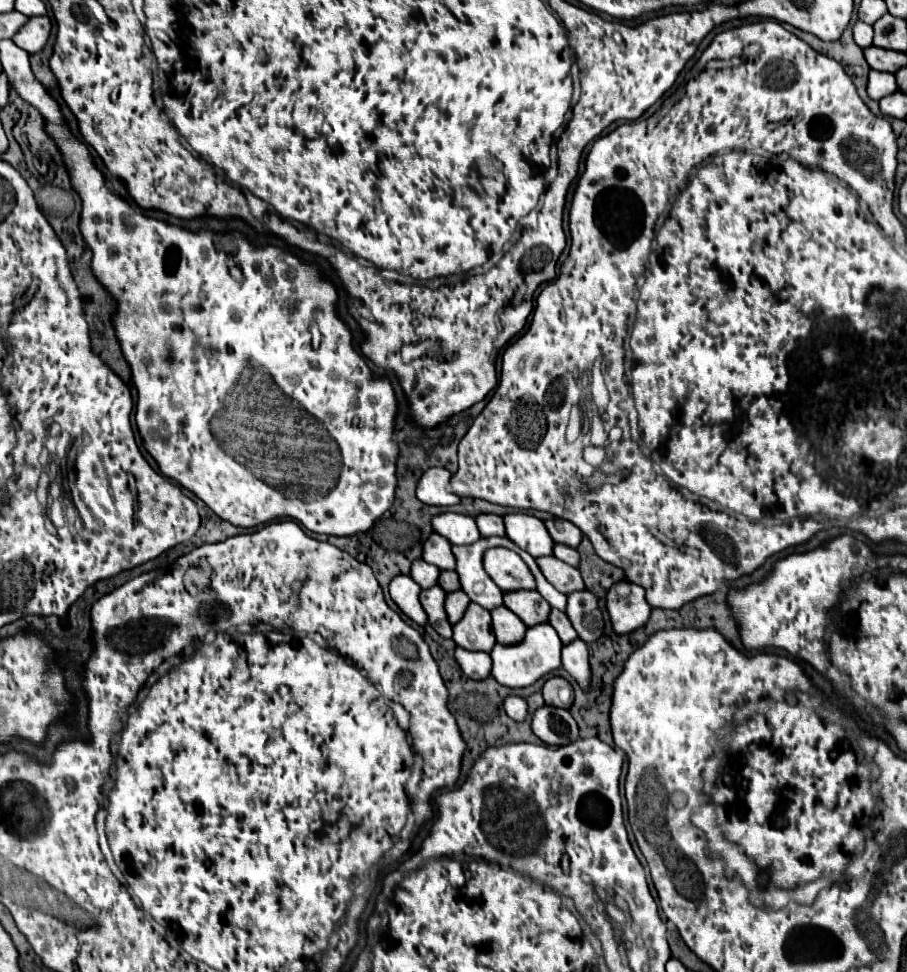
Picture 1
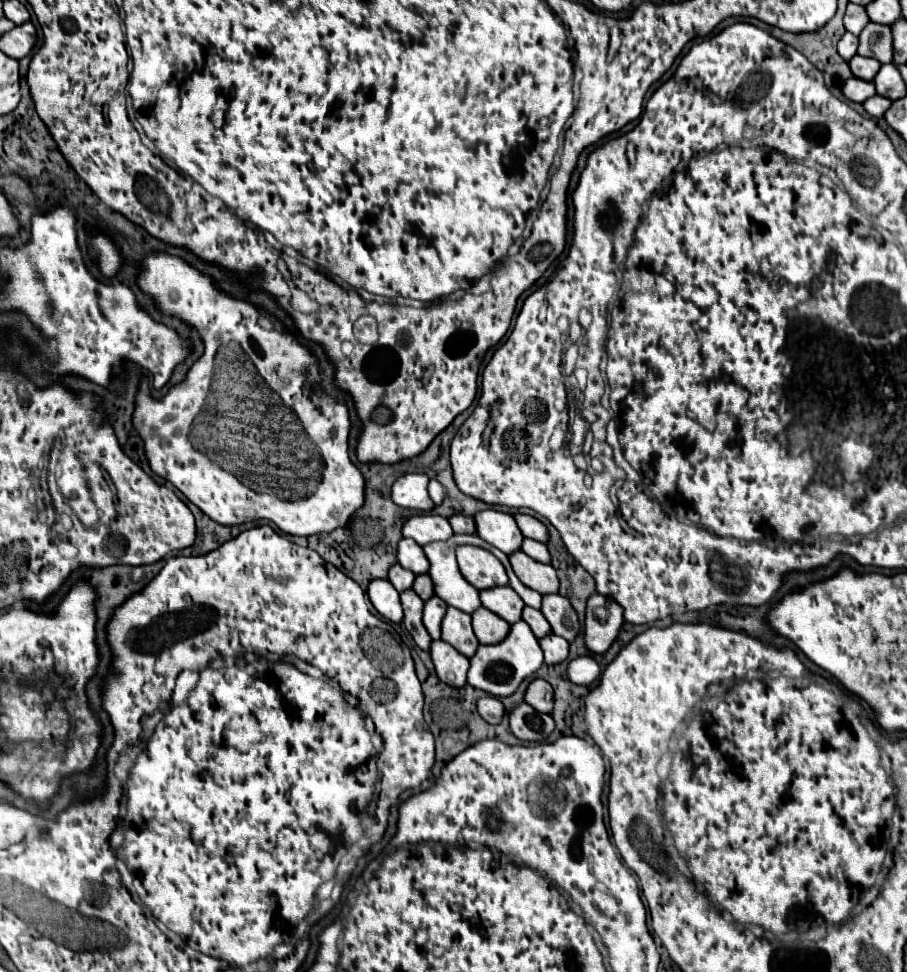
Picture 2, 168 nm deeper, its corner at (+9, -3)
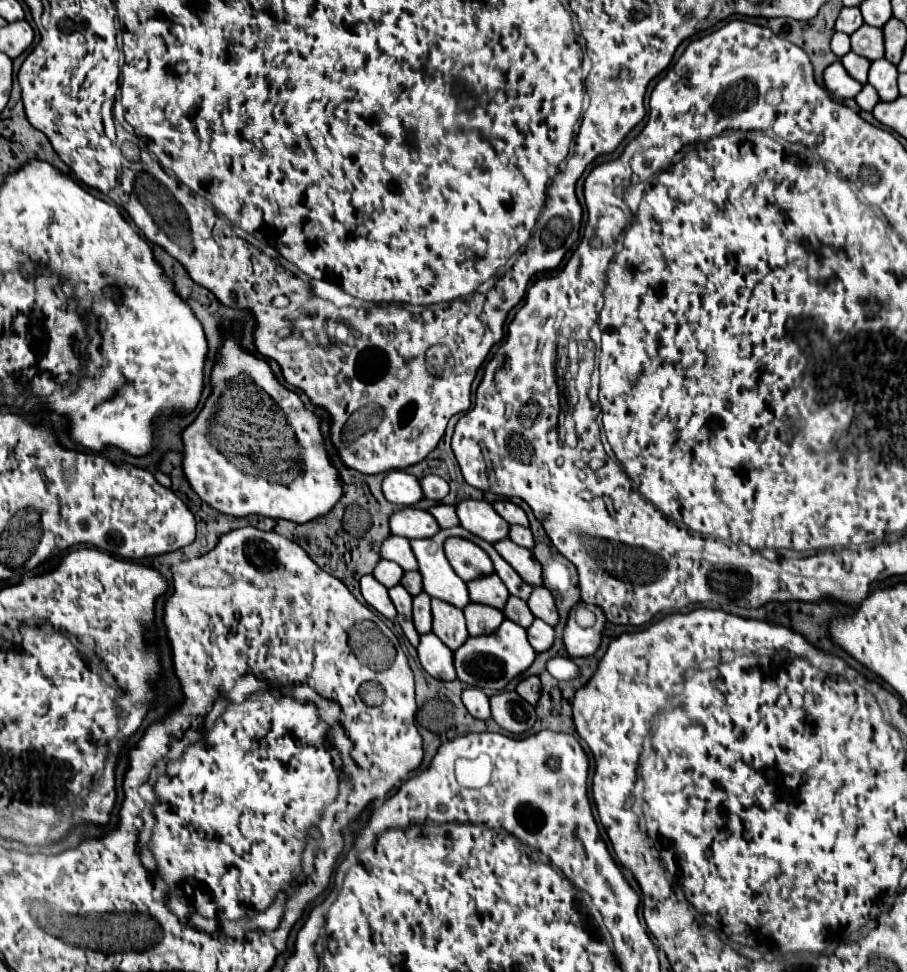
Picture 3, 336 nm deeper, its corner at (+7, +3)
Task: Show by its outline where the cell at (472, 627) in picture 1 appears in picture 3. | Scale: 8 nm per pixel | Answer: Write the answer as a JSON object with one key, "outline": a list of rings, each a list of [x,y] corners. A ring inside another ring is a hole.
{"outline":[[[431,599],[433,609],[433,633],[449,647],[459,649],[469,637],[463,609],[453,607],[441,599]]]}

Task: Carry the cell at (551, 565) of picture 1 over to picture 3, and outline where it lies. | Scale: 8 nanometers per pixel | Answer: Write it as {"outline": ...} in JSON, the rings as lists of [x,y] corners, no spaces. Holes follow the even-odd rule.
{"outline":[[[511,539],[499,541],[493,545],[497,549],[497,553],[521,575],[523,581],[527,581],[529,585],[537,587],[543,585],[543,573],[541,573],[541,563],[535,561],[533,553],[525,547],[515,545]]]}

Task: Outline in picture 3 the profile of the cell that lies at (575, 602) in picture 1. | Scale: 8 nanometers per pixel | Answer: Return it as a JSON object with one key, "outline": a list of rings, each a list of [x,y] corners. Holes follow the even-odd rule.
{"outline":[[[535,587],[529,601],[527,601],[531,613],[539,619],[543,619],[545,623],[549,623],[551,627],[555,627],[559,623],[559,611],[557,611],[557,603],[553,599],[553,593],[549,593],[549,589],[545,587]]]}

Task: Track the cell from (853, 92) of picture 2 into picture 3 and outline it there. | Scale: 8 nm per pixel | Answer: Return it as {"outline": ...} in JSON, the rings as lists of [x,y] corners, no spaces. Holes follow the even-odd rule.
{"outline":[[[833,63],[829,69],[825,69],[825,85],[835,99],[855,97],[863,89],[859,81],[853,81],[853,77],[849,77],[841,63]]]}

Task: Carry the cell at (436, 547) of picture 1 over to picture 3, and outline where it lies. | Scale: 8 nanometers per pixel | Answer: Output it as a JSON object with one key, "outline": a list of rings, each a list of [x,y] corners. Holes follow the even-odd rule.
{"outline":[[[397,535],[387,537],[387,541],[381,545],[381,557],[395,561],[405,571],[417,571],[419,569],[417,557],[413,555],[413,549],[411,549],[411,543],[407,537],[397,537]]]}

